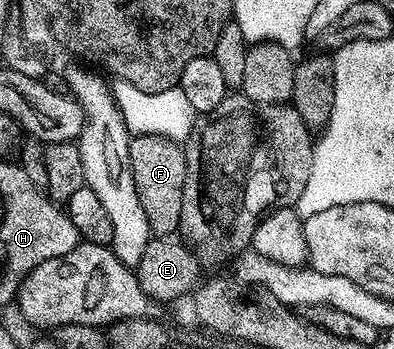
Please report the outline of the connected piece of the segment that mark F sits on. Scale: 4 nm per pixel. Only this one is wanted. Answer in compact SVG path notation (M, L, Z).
M134 135L129 141L129 160L135 193L139 193L143 213L147 213L150 232L157 237L172 236L181 226L183 213L183 185L187 177L184 146L162 135Z

